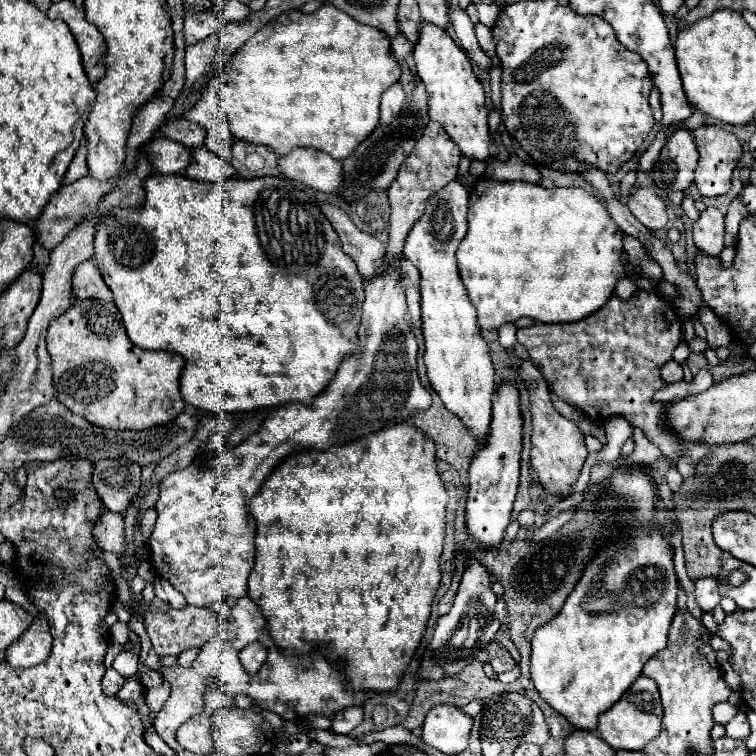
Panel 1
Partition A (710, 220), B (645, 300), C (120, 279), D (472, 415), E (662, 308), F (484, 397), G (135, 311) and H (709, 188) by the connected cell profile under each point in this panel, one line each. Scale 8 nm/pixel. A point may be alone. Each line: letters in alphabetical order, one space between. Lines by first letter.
A
B E
C G
D F
H

